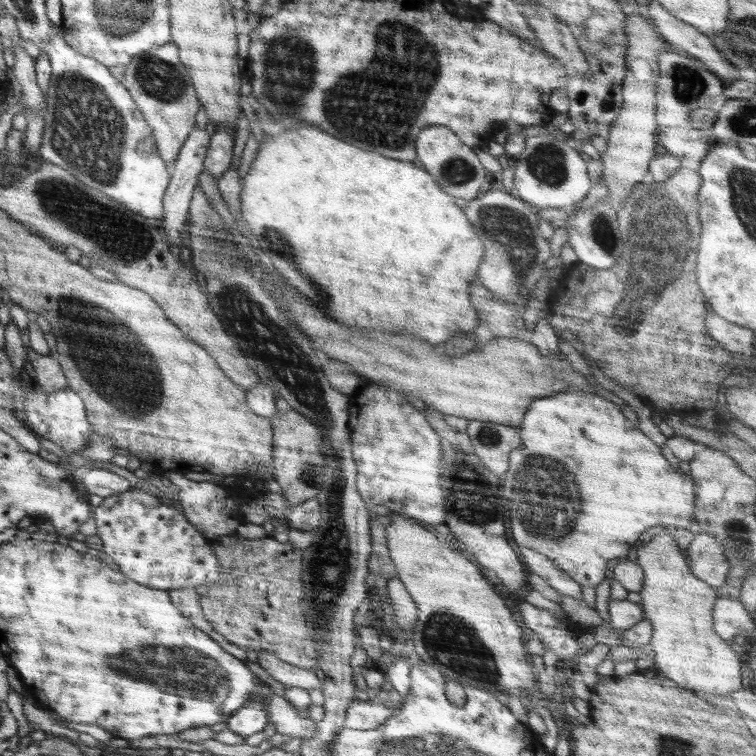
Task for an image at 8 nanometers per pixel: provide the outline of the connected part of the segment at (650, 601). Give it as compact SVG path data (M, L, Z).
M648 532L648 542L638 548L636 552L637 563L643 568L644 582L639 592L642 597L641 608L644 619L653 626L653 635L649 646L655 652L655 668L662 670L670 680L680 684L682 688L694 690L696 696L728 696L730 692L738 690L740 686L740 670L744 663L740 661L740 654L733 651L727 641L720 638L713 627L713 611L717 599L716 588L696 578L680 548L678 548L673 532Z

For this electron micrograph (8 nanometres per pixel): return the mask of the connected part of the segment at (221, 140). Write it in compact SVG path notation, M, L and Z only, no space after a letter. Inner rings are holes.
M218 126L210 138L210 144L203 162L203 170L209 172L217 180L231 166L232 150L234 150L234 134L226 126Z

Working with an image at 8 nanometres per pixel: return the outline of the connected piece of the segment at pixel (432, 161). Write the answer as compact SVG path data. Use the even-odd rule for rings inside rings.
M432 126L418 134L416 142L416 162L426 169L444 192L455 198L471 201L479 195L480 187L486 182L488 171L482 167L478 157L467 144L462 144L458 136L444 128Z

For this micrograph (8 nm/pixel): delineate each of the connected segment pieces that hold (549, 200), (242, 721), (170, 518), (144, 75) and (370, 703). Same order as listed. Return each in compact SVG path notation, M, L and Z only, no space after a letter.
M553 128L556 134L541 129L529 133L525 149L516 157L512 193L540 209L570 209L586 197L593 184L584 155L572 147L570 138L562 135L559 128Z
M258 687L241 709L235 710L226 721L230 730L244 738L263 731L269 723L269 714L263 705L263 694L269 694L266 687Z
M133 490L114 494L104 498L100 506L93 508L93 518L98 526L98 537L104 545L106 553L128 578L138 584L158 588L158 590L176 590L176 588L196 588L210 586L221 582L222 574L219 558L214 554L211 543L191 525L186 518L174 507L162 504L159 498L146 494L144 490Z
M172 41L167 42L146 54L139 53L126 68L123 84L150 126L160 158L171 169L184 141L196 128L195 118L201 107L190 75L179 60L178 48Z
M354 698L348 705L344 727L354 730L372 730L386 722L397 711L398 705L388 708L375 698L367 701Z

